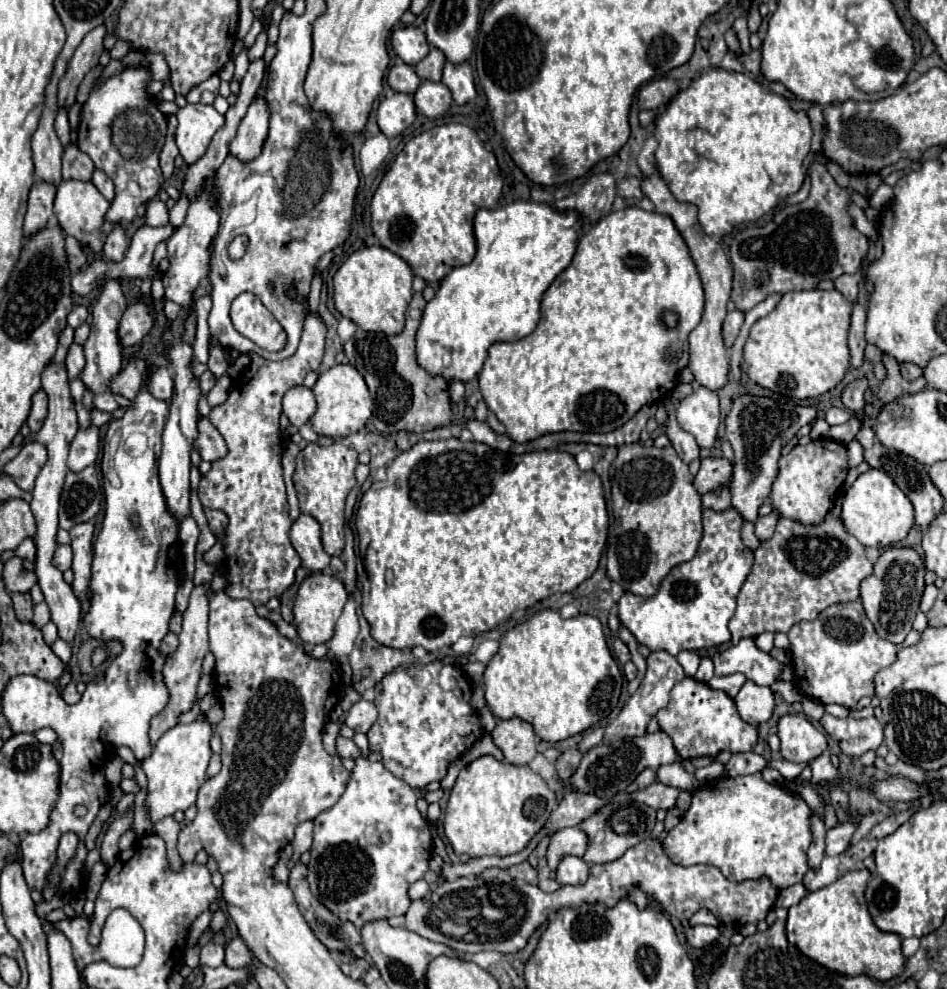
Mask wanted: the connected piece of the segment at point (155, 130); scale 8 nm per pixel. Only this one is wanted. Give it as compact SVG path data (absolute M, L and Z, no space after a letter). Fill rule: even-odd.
M125 69L119 75L107 79L99 89L93 89L81 111L77 145L93 159L95 167L105 171L115 183L113 207L109 207L105 215L105 221L109 223L123 219L131 221L137 215L137 207L153 199L163 183L159 169L159 153L165 141L167 127L159 123L167 123L167 119L149 101L145 93L145 81L151 81L149 69ZM111 129L113 129L113 141L111 141ZM117 161L123 161L123 167L117 167ZM143 171L153 171L155 177L143 179Z

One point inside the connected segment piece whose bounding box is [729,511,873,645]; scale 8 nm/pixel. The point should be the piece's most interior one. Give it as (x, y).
(802, 569)

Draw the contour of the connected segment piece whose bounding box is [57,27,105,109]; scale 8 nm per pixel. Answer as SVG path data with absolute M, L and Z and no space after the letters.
M95 27L91 33L85 35L81 45L75 49L73 57L69 59L65 75L59 79L59 91L57 91L59 109L69 109L75 103L75 93L79 83L83 81L85 73L99 63L99 55L103 53L103 37L105 37L105 27Z

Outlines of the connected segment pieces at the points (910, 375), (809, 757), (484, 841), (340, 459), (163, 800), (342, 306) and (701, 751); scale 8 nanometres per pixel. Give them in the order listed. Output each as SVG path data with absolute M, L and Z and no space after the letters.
M903 363L903 365L901 365L901 375L903 375L903 379L913 381L913 379L917 379L917 377L923 375L923 369L917 367L915 363Z
M787 713L779 717L777 735L781 739L781 757L793 763L809 763L827 749L825 735L805 715Z
M483 755L459 773L451 789L445 811L445 837L457 855L513 855L525 849L547 825L555 807L555 791L531 767L501 763L491 755Z
M317 442L307 445L297 455L297 467L293 473L293 483L303 513L315 517L321 525L321 543L329 555L341 555L345 546L345 499L349 491L357 485L355 467L359 453L343 443L333 443L326 447Z
M193 721L191 725L177 725L159 739L151 757L141 761L141 767L147 773L147 781L149 781L145 807L151 823L157 823L163 817L169 817L177 811L185 811L195 803L197 791L207 779L205 771L211 757L211 747L209 747L211 735L213 735L213 727L209 725L209 721L203 723Z
M379 245L363 247L355 251L333 277L335 309L363 331L397 335L405 327L405 311L413 295L411 283L413 271L399 255Z
M685 677L673 687L667 707L657 713L657 721L661 729L671 735L681 759L693 759L701 755L715 757L725 749L731 753L751 751L757 741L757 727L739 717L733 699L723 691L715 691L709 685L695 681L693 677Z

